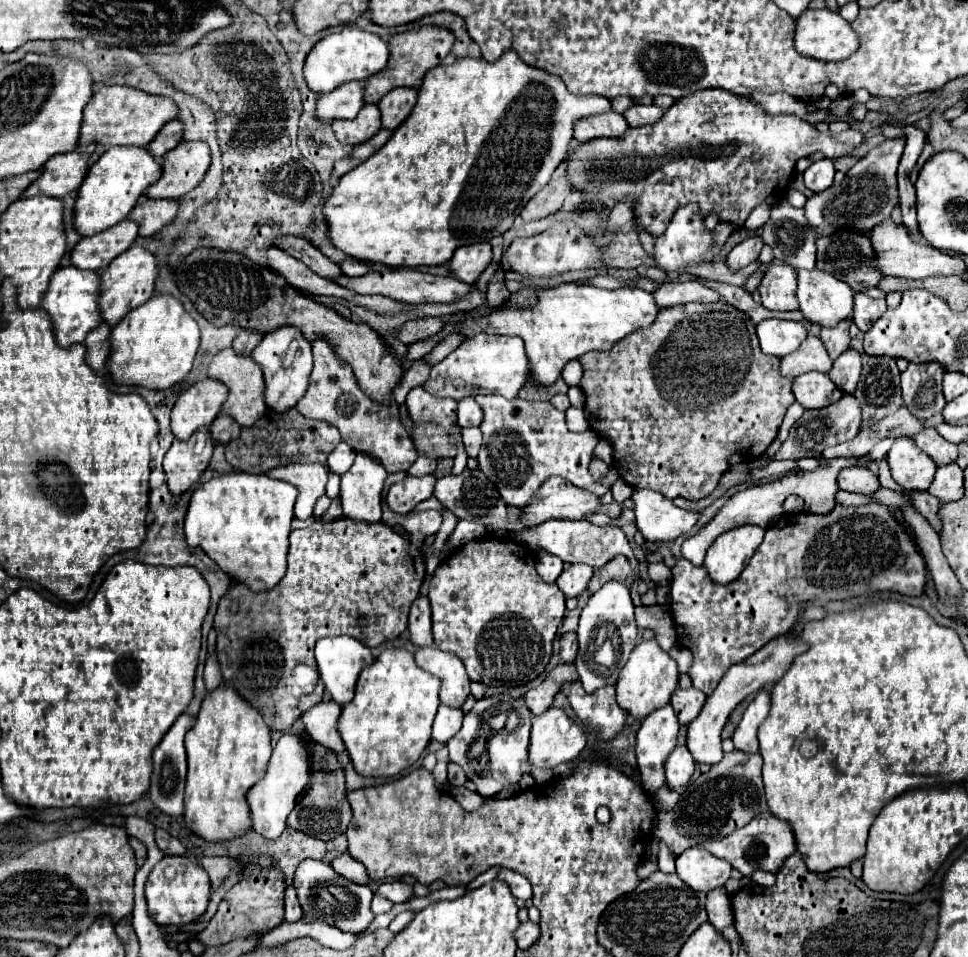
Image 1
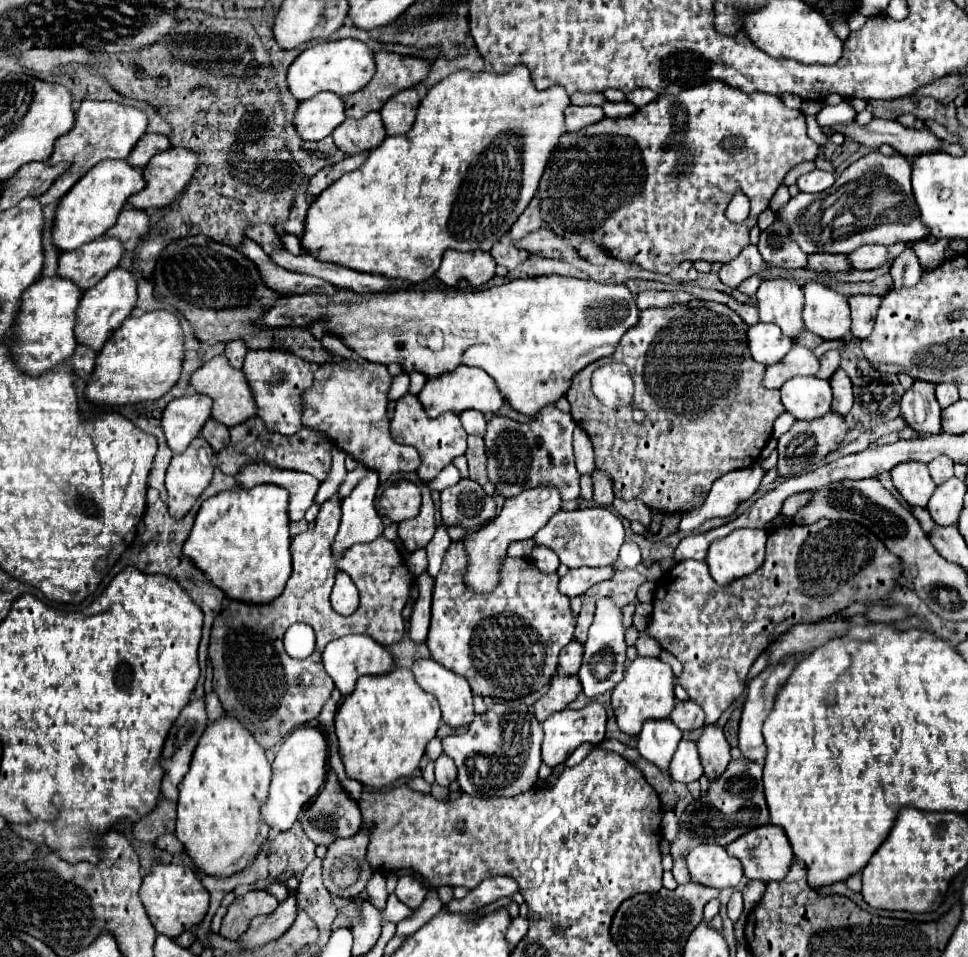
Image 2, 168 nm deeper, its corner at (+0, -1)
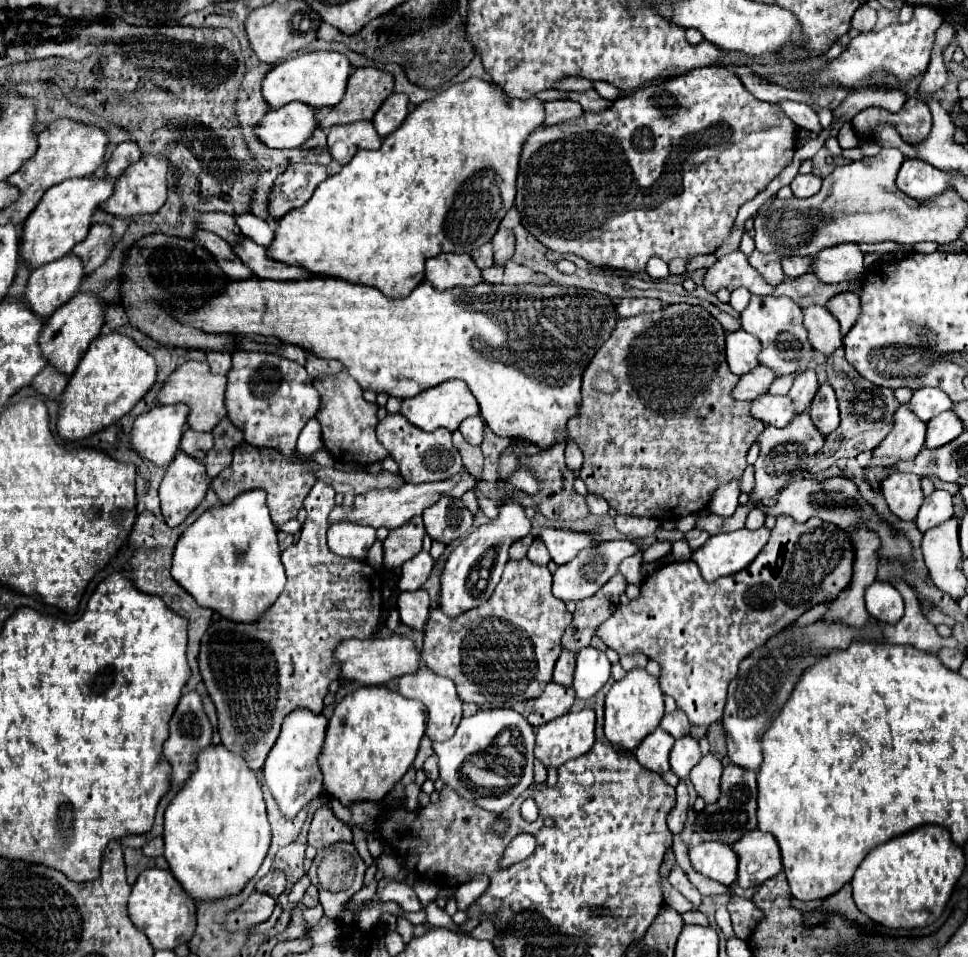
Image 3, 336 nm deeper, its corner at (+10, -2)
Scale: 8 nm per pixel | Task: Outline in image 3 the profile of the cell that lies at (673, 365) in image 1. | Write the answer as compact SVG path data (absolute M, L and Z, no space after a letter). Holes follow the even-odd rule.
M677 303L677 305L667 305L665 309L661 309L657 313L639 313L635 317L619 319L611 337L599 347L593 361L589 363L589 367L583 373L583 383L581 383L583 399L579 405L581 411L577 411L577 415L569 419L569 437L579 445L579 449L585 455L585 463L579 471L579 477L585 481L587 491L597 497L603 497L609 503L609 507L613 507L617 513L637 515L637 517L653 517L657 521L677 521L679 517L703 511L707 507L709 495L713 493L713 487L717 487L717 483L725 483L725 479L737 479L743 475L743 471L747 467L747 451L753 445L753 441L761 435L761 431L765 429L765 423L751 415L751 401L733 399L731 393L733 393L737 381L739 381L739 375L731 373L731 369L727 365L727 357L725 357L725 329L705 307ZM603 367L613 371L613 375L619 381L619 391L615 395L601 395L591 385L595 371L603 369Z

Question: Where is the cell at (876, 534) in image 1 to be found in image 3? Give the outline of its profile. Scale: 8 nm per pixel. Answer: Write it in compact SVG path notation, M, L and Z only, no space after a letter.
M779 515L767 545L747 569L709 583L701 577L695 561L667 563L643 581L639 599L629 605L619 605L617 611L599 625L597 635L619 655L641 651L649 659L655 659L661 665L659 683L663 693L677 701L677 707L687 713L691 725L709 727L723 717L727 685L737 675L739 663L799 615L819 603L835 599L843 589L847 589L853 579L853 563L855 547L843 529L817 517L799 525L793 519Z

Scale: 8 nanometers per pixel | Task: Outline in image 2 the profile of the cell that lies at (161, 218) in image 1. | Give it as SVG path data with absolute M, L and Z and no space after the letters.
M123 208L115 226L111 226L107 236L119 238L123 242L123 248L131 252L139 244L139 240L147 234L147 230L149 230L149 216L143 210Z

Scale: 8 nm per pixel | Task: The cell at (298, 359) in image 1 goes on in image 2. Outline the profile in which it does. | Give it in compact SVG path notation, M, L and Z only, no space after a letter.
M249 350L245 356L243 374L253 392L253 400L257 404L257 416L265 422L267 430L291 436L303 428L301 422L303 394L313 386L311 362L283 350Z

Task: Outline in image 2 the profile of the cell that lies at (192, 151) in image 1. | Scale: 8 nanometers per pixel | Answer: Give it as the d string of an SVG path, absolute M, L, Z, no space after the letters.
M169 148L153 156L143 168L147 186L139 194L127 198L127 204L139 210L169 206L183 192L195 168L195 152L187 148Z

